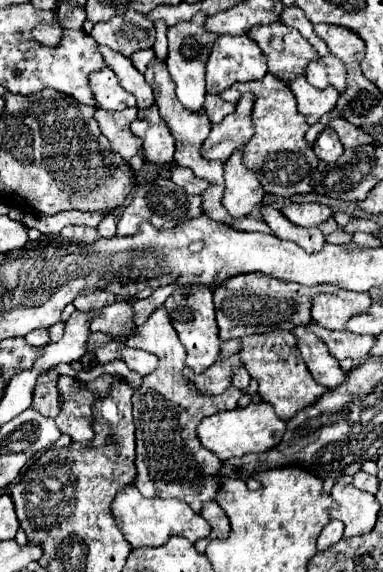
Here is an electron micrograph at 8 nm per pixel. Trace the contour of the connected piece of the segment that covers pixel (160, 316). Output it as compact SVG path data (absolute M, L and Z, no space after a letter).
M165 308L155 310L149 320L137 328L137 336L125 340L131 348L141 348L159 358L159 366L155 372L143 376L141 388L133 394L133 420L135 420L135 488L143 496L157 496L157 498L177 498L187 502L193 512L201 512L201 504L207 500L215 500L219 490L219 466L221 462L207 452L199 444L197 438L197 424L205 416L211 416L219 410L233 410L241 398L241 390L227 388L227 392L207 398L195 392L195 386L183 380L183 360L185 348L179 344L175 330L171 328L171 320Z

